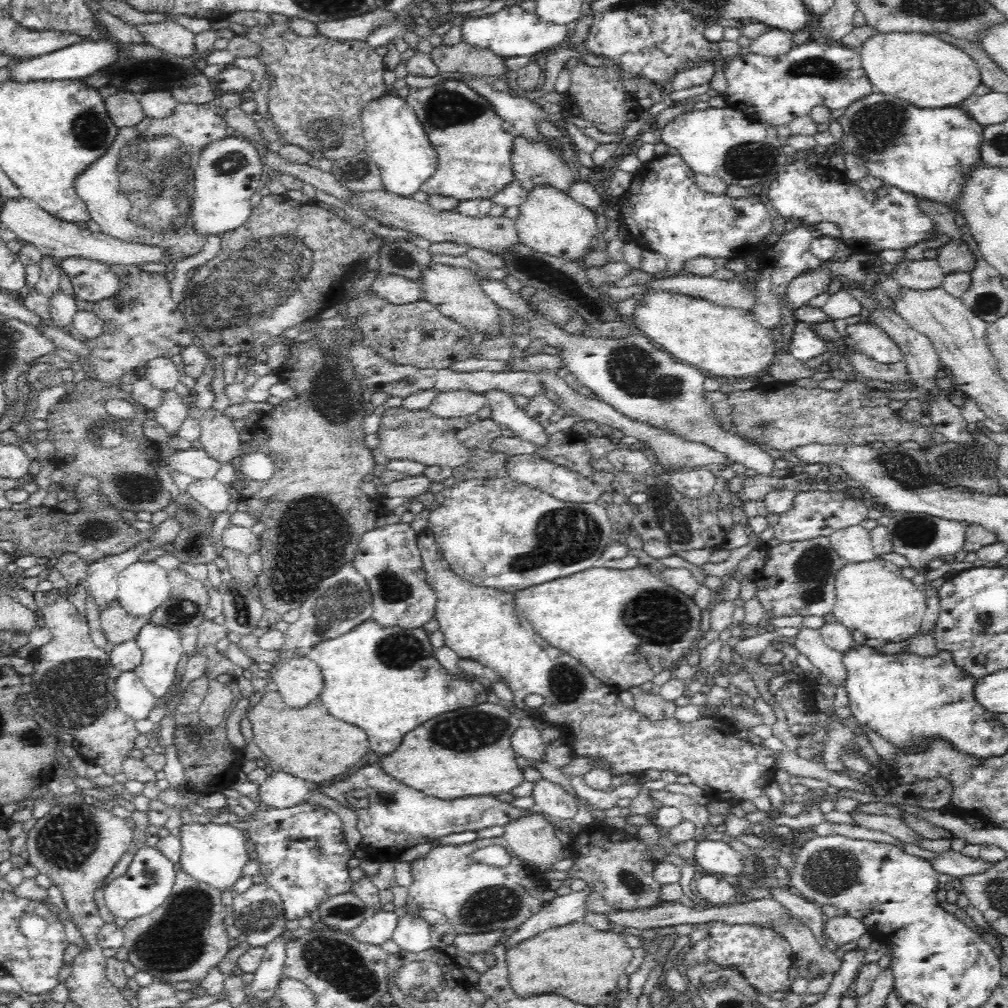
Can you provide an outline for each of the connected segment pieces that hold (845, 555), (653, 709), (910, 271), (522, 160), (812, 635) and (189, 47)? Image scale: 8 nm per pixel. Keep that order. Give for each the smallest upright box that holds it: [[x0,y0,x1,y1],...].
[[829,525,877,564],[630,688,676,721],[891,259,946,291],[511,136,575,195],[793,626,848,689],[137,21,195,56]]

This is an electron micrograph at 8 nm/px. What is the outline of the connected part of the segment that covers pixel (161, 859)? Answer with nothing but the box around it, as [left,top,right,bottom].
[104,845,176,923]

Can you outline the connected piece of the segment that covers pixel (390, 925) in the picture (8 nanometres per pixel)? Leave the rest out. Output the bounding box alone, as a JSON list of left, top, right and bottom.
[350,912,400,947]

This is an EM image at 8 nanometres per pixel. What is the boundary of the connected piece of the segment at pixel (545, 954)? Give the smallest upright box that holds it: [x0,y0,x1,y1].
[506,921,632,1007]

